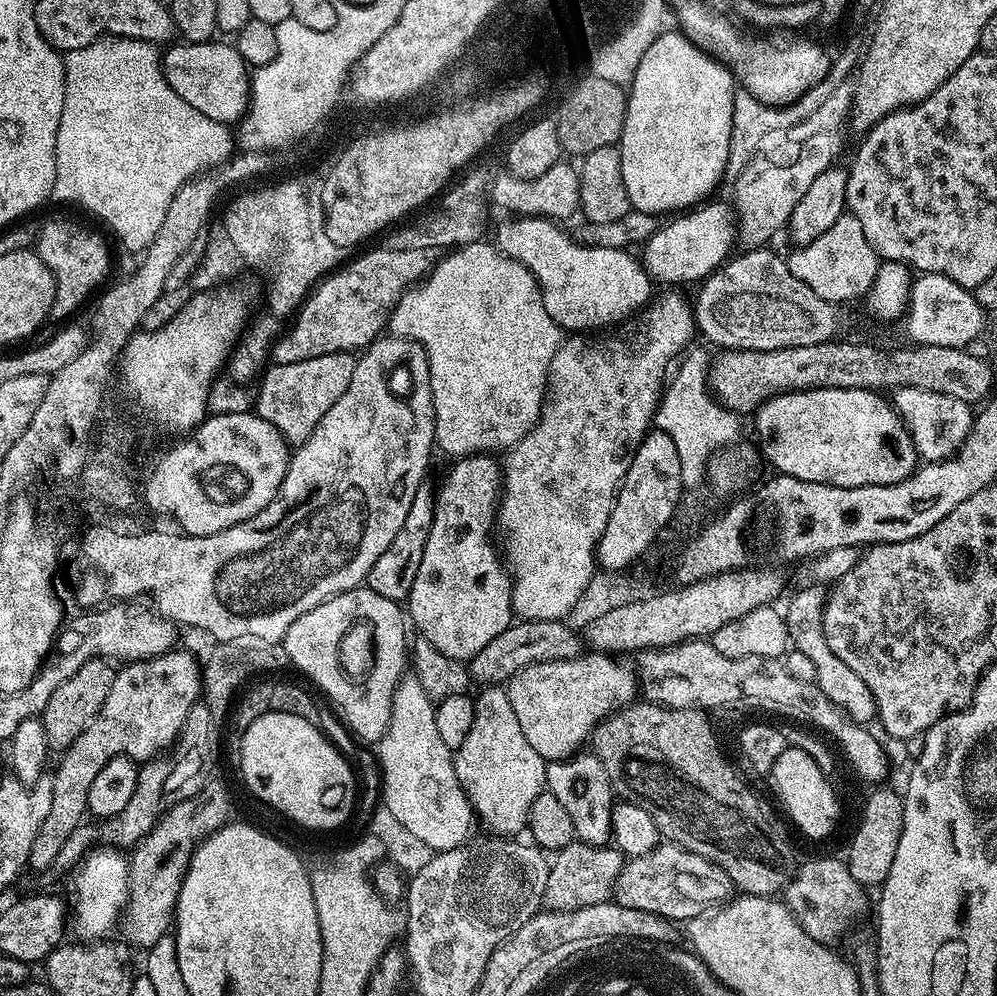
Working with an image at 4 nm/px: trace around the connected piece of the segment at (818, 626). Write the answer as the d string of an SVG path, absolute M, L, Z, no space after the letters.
M812 586L800 588L797 593L797 596L789 602L788 609L783 609L782 612L788 627L791 647L797 652L806 654L809 656L810 662L814 662L816 671L814 683L822 690L822 694L826 698L830 698L830 702L838 705L855 724L871 725L877 719L877 714L874 694L870 694L870 686L866 686L866 682L862 682L862 678L858 678L858 674L853 672L847 670L828 672L830 653L826 646L826 634L824 633L824 607L828 601L829 589L824 586Z

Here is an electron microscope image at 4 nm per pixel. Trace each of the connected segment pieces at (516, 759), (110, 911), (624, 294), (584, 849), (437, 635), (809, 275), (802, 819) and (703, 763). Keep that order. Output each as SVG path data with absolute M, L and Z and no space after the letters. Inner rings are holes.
M484 686L479 689L480 693L475 693L474 703L476 706L476 713L472 719L470 730L466 734L466 738L461 742L460 747L455 749L454 759L456 761L456 773L458 774L458 782L462 786L462 790L468 795L468 800L472 803L472 811L476 813L477 817L489 828L489 833L499 834L504 838L512 838L517 834L523 833L528 826L528 815L530 814L530 806L534 802L534 798L538 798L546 790L548 783L548 764L544 757L538 754L538 750L534 750L534 746L530 746L530 742L526 742L526 734L522 734L522 726L518 726L518 718L514 714L514 710L510 706L510 698L507 691L500 686Z
M102 844L93 847L73 869L70 886L70 932L73 932L77 941L101 941L119 925L129 894L128 861L119 849Z
M520 216L519 218L508 218L505 224L500 224L496 228L495 247L503 256L509 256L511 260L516 260L520 264L524 264L532 273L537 282L540 283L540 293L542 294L542 302L546 306L546 314L550 314L550 318L554 323L568 334L588 334L593 330L608 330L613 326L619 325L621 322L633 317L637 312L641 311L653 299L654 281L648 272L644 269L643 263L639 259L636 260L631 256L631 251L620 249L598 249L590 246L580 245L567 231L563 232L561 225L555 220L546 220L542 216Z
M573 840L551 857L543 907L554 912L569 912L582 910L582 906L609 903L616 890L616 879L625 863L624 853L615 846L590 846L580 840Z
M477 454L474 456L459 457L459 459L457 459L455 461L455 463L453 463L456 465L454 465L453 468L450 469L449 472L445 474L444 481L441 482L440 488L439 488L439 484L438 484L438 487L435 489L436 501L434 502L434 526L430 526L430 538L426 538L426 551L424 553L422 553L422 562L418 566L418 574L414 578L414 586L410 590L410 594L408 595L408 599L406 601L406 616L407 616L407 619L410 621L411 627L413 624L413 626L416 627L418 631L420 631L417 633L419 633L419 635L426 642L430 642L430 646L436 647L437 650L442 650L442 654L446 654L446 658L450 661L453 661L453 662L459 662L459 660L463 660L463 662L470 661L472 659L472 657L474 657L476 654L478 654L478 652L480 650L482 650L482 648L484 646L489 645L489 643L491 641L493 641L493 639L495 637L497 637L498 634L501 634L502 631L509 628L509 625L512 624L513 620L514 620L514 613L512 611L512 605L510 603L510 596L509 596L509 593L507 591L505 591L505 590L511 589L512 577L511 577L511 575L510 575L510 573L506 567L505 561L502 559L501 553L498 551L497 545L496 545L496 548L494 545L492 545L491 532L492 532L492 528L493 528L493 532L494 532L494 525L497 523L496 510L498 507L498 501L499 501L500 494L502 491L502 468L501 468L501 465L498 463L498 460L497 460L497 464L496 464L496 460L495 460L496 458L497 457L495 455L492 455L492 454Z
M850 214L840 216L826 234L818 234L818 238L809 244L799 245L795 251L793 256L787 257L790 274L794 274L798 282L806 282L818 298L837 306L843 305L843 300L867 297L882 263L870 242L866 242L866 234L858 218Z
M787 746L782 750L782 754L778 755L770 775L772 788L788 811L787 819L792 819L797 830L812 840L820 840L823 836L830 835L836 828L836 819L840 816L840 800L836 797L831 782L824 777L820 762L817 757L802 749Z
M633 702L607 716L592 731L590 748L602 766L606 766L615 795L621 801L646 810L646 814L654 818L654 826L658 826L665 841L694 854L702 854L702 858L714 866L722 866L741 893L750 896L783 893L798 867L798 859L792 853L792 840L784 829L785 821L780 821L772 813L771 806L756 797L755 790L724 757L708 716L709 713L700 708L676 709L649 702Z

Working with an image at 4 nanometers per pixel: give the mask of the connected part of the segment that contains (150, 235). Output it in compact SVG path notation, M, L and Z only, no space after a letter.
M125 36L98 38L90 46L86 46L82 50L74 50L64 56L64 105L56 139L56 177L51 199L53 201L69 200L72 204L81 204L86 211L93 212L100 220L105 220L116 231L117 238L125 244L123 247L129 253L140 254L147 248L148 243L154 238L154 234L158 234L163 220L166 219L166 210L170 206L174 194L178 194L178 190L186 181L226 163L232 159L233 155L233 129L227 124L219 124L206 118L206 114L202 114L202 110L194 110L194 106L190 106L190 102L178 98L178 94L174 94L174 90L164 77L161 49L149 40L131 40Z

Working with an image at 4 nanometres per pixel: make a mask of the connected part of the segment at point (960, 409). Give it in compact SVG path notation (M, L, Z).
M898 388L891 393L890 403L908 425L917 457L928 462L948 459L964 443L972 429L973 409L966 402L946 394L934 394L930 390L917 388Z

